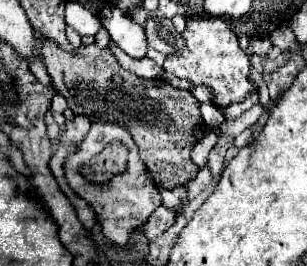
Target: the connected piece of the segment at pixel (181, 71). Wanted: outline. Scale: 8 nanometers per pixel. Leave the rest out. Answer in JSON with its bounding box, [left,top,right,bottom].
[163,16,257,108]

